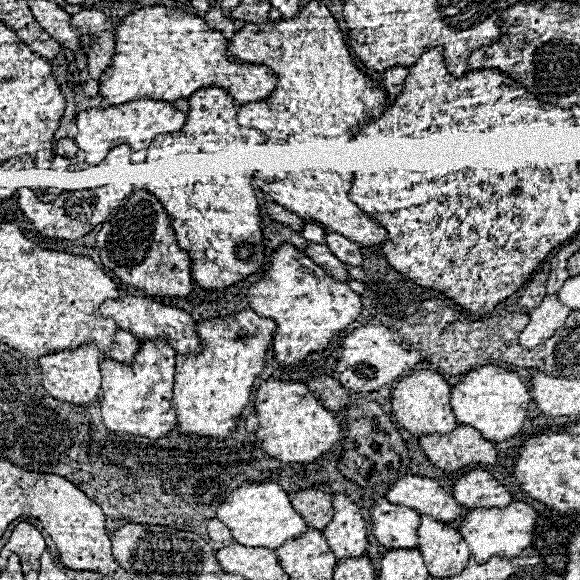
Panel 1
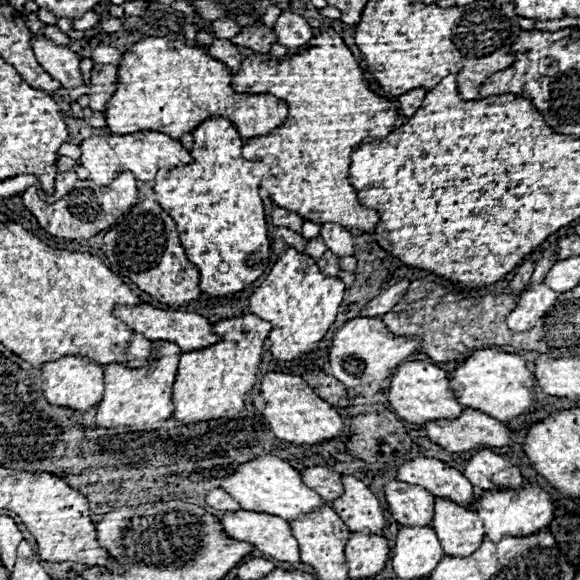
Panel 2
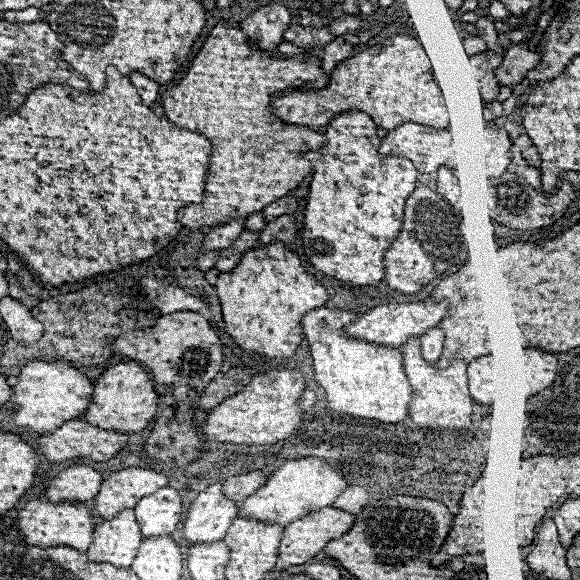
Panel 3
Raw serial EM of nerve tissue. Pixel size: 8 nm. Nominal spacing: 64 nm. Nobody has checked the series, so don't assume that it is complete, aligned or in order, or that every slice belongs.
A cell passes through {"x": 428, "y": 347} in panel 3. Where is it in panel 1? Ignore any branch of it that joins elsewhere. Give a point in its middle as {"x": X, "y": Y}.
{"x": 125, "y": 346}

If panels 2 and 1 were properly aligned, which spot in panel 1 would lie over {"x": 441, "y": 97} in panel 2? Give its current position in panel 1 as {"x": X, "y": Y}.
{"x": 425, "y": 72}

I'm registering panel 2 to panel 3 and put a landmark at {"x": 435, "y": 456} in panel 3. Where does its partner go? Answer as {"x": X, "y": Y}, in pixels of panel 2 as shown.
{"x": 131, "y": 463}

